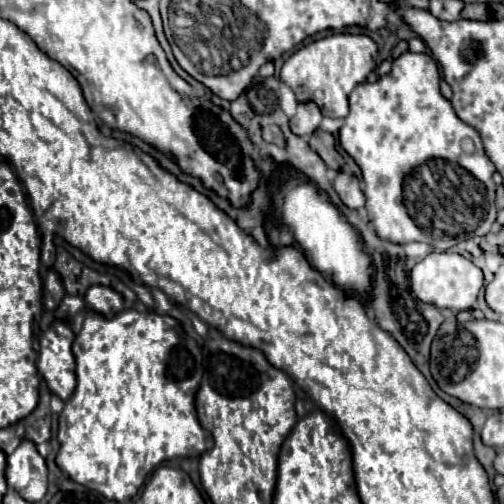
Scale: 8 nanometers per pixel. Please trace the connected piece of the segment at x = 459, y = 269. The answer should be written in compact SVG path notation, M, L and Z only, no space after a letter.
M444 251L444 253L430 253L420 263L416 263L410 281L412 281L412 293L420 301L434 303L440 309L448 307L452 311L460 311L460 309L470 309L476 303L478 293L484 285L484 275L472 261L464 259L458 253Z

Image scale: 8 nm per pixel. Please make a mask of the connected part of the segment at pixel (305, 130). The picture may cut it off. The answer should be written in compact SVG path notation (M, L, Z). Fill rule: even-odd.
M304 101L298 103L296 115L290 119L290 129L300 137L308 137L320 127L320 121L322 121L322 113L318 105L314 105L314 101Z

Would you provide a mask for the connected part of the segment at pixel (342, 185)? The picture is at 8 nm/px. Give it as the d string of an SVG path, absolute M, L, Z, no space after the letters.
M342 167L338 171L338 175L336 175L336 179L334 179L332 185L334 185L334 189L336 189L336 193L338 193L338 197L342 199L344 205L348 205L350 209L364 207L366 199L364 199L362 189L358 187L358 179L356 179L356 175L348 173L346 167Z

